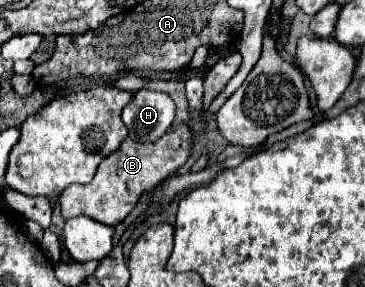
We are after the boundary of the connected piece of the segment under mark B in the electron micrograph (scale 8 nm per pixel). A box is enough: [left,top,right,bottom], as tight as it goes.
[59,125,191,227]

